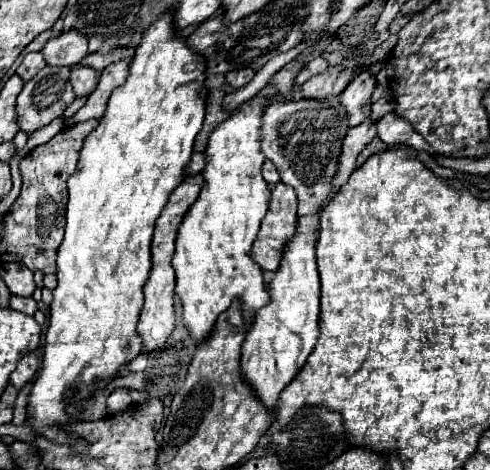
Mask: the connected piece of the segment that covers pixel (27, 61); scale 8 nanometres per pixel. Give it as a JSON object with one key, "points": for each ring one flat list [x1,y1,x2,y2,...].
{"points":[[28,53,28,55,24,55,24,59,22,59,22,63,20,63,20,67,18,67,16,73,18,73,24,81,28,81,28,79,32,79,44,65,46,65,46,61,44,61,44,57,42,57,40,53]]}

